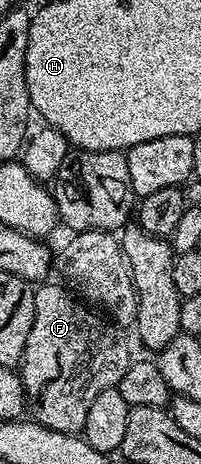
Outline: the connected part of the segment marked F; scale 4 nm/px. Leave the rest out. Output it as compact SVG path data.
M42 284L34 292L34 319L32 332L28 332L28 344L22 353L20 377L26 389L26 401L33 421L56 432L78 434L88 420L88 408L100 392L113 390L132 363L130 346L121 329L97 309L79 300L65 285Z

